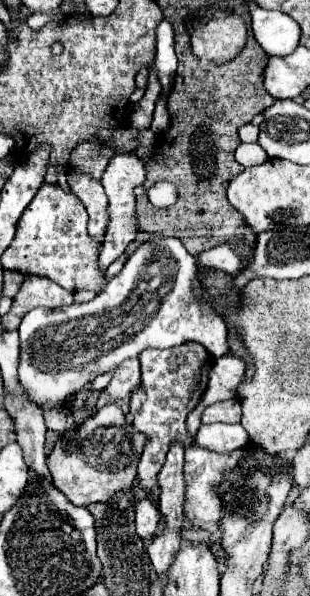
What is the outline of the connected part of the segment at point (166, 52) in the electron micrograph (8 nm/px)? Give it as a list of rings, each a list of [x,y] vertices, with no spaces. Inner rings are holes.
[[[163,18],[157,26],[157,54],[155,54],[155,68],[161,80],[163,92],[169,92],[173,86],[173,76],[177,68],[177,56],[174,49],[173,26]]]

